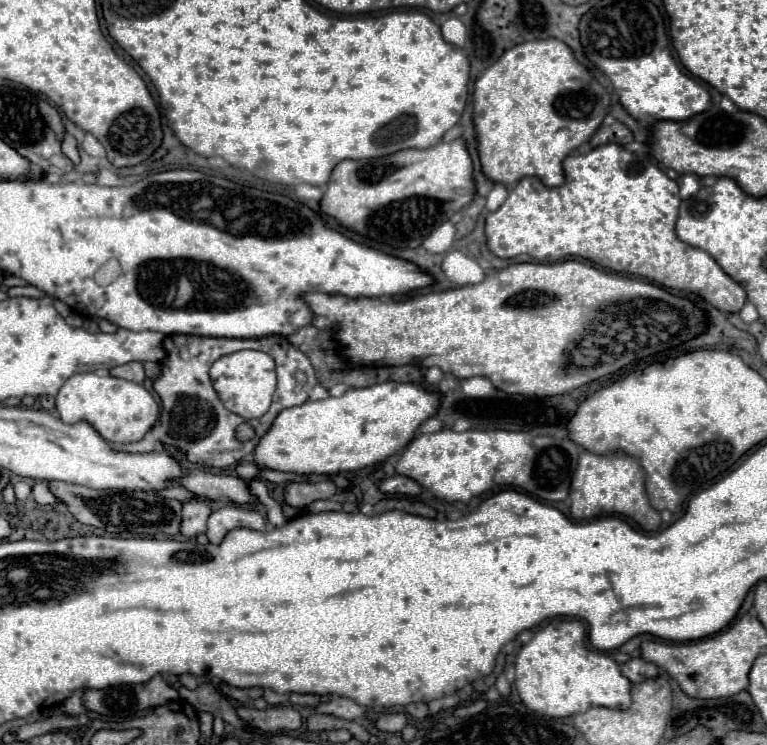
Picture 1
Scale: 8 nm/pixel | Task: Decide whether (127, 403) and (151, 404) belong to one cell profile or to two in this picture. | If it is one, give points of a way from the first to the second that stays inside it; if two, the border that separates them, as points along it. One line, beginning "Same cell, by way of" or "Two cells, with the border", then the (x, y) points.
Same cell, by way of (139, 402)

